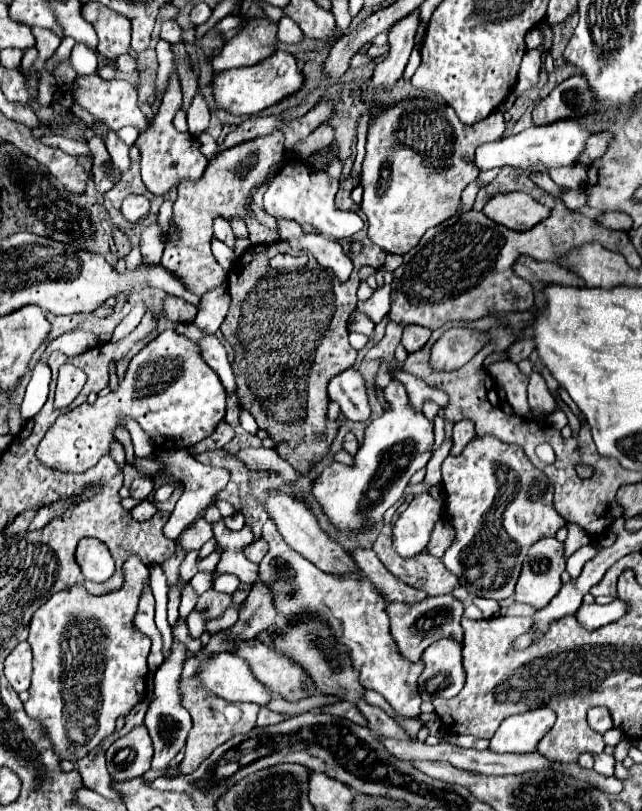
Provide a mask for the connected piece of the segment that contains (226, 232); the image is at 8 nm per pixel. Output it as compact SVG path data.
M221 216L215 218L215 222L213 222L213 232L215 232L215 236L217 236L219 240L223 240L223 242L231 248L233 240L235 240L235 234L231 232L231 226L229 226L229 222L227 222L225 218L221 218Z

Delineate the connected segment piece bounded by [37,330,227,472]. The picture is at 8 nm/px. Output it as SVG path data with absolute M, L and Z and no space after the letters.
M165 330L131 358L123 380L119 380L113 392L97 398L95 404L85 402L61 416L41 440L37 458L65 472L93 468L101 456L109 454L111 442L117 440L113 432L121 428L121 414L133 418L143 428L155 450L191 448L211 436L225 418L225 400L227 392L219 376L203 360L199 344L175 330Z

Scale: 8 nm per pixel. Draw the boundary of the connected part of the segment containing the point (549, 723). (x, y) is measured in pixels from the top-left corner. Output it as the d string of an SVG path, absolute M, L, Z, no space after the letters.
M549 708L529 710L519 716L509 716L503 720L495 736L491 738L491 752L535 752L539 740L553 728L555 714Z

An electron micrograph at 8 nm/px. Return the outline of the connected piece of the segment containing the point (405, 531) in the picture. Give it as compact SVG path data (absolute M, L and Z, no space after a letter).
M423 492L415 496L409 508L397 518L393 526L393 546L401 556L415 556L425 550L429 534L441 516L441 502Z

